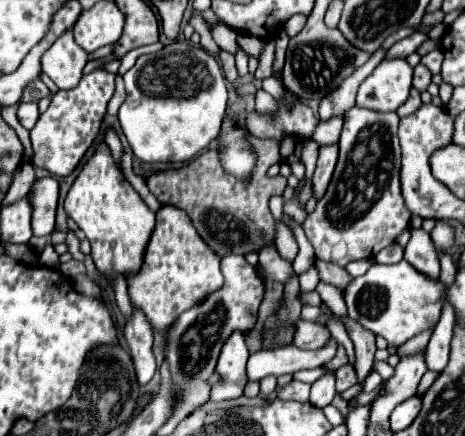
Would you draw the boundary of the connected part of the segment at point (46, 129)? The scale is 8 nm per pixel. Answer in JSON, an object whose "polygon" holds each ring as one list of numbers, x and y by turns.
{"polygon":[[97,68,83,75,79,84,71,90,59,90,53,94,51,104,45,114,39,116,37,104,21,104,17,110,17,118,25,128,31,128,33,142,33,165,48,170,56,177,65,177,75,170,91,142,99,132,99,124,105,116,107,102,115,92,115,74,105,68]]}

